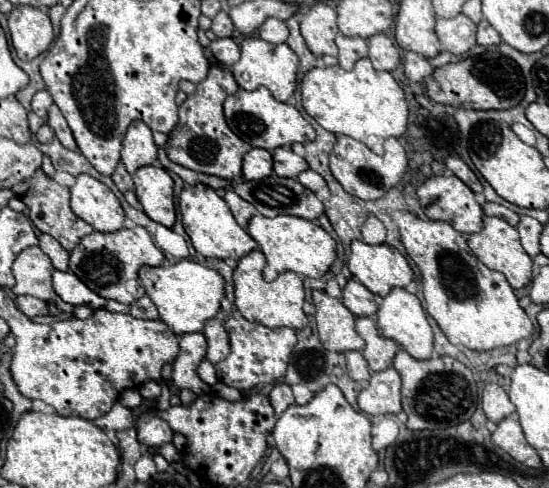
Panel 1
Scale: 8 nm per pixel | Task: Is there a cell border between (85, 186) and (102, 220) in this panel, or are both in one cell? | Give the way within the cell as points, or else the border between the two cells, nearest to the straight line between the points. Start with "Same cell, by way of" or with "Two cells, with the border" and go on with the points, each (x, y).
Same cell, by way of (95, 208), (105, 216)

